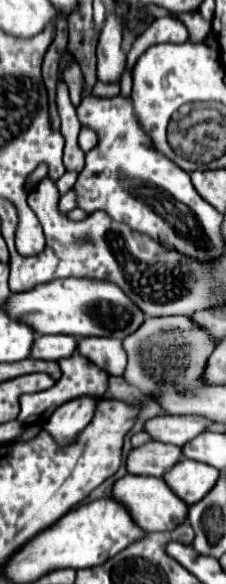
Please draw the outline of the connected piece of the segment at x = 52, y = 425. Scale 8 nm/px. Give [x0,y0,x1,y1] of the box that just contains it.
[44,396,98,446]

